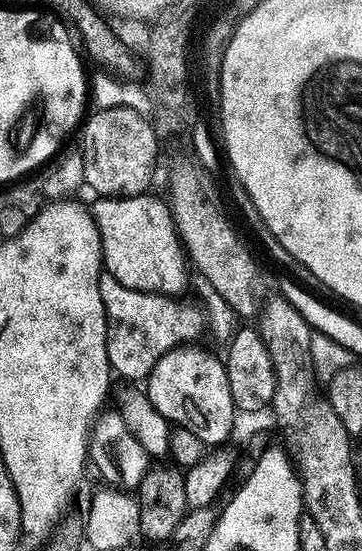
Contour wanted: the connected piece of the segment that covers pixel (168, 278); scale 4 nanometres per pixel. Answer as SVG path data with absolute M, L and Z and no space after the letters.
M149 193L135 194L132 198L102 196L92 206L94 223L102 241L102 265L105 273L120 280L124 288L145 294L182 296L191 274L188 259L182 249L178 229L174 227L169 205L163 199L161 202L150 197Z

